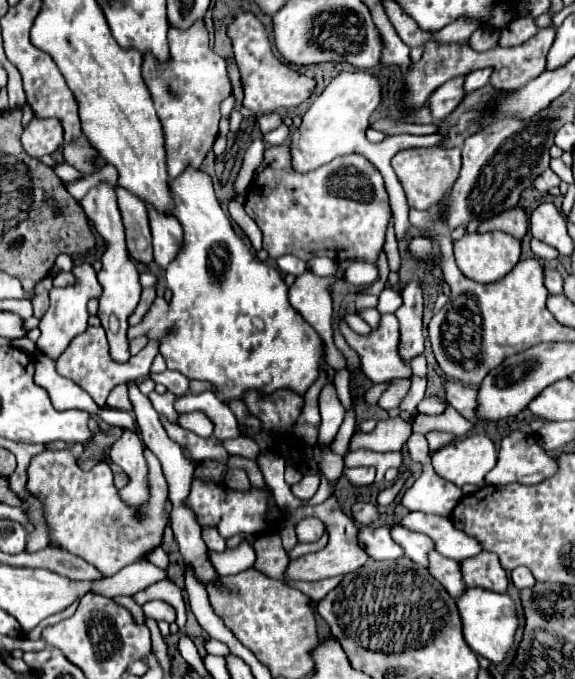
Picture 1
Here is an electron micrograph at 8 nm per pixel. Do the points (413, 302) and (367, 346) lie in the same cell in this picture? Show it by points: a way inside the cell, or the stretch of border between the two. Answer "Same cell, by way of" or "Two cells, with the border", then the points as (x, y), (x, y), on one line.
Two cells, with the border (395, 314), (399, 321), (399, 352), (401, 353), (402, 359), (404, 361), (409, 362)

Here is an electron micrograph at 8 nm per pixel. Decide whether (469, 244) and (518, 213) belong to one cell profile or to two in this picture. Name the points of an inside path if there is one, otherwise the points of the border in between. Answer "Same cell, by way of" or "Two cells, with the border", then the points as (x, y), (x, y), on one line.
Two cells, with the border (476, 232), (482, 234), (494, 231), (501, 231), (507, 233), (509, 236), (515, 237), (516, 239), (518, 239), (518, 241), (521, 242)

